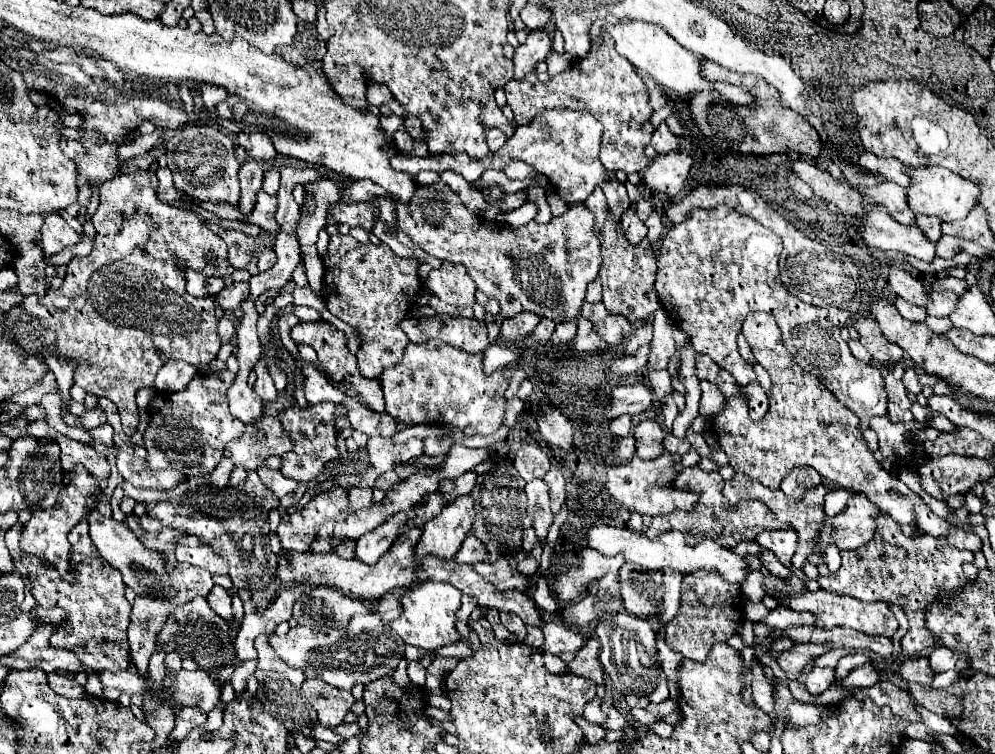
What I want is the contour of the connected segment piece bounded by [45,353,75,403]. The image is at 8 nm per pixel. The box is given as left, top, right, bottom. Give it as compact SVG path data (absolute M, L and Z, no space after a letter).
M47 353L45 363L47 363L49 369L55 373L61 399L63 399L65 403L69 403L69 401L71 401L69 389L71 389L71 385L73 385L73 369L75 369L75 365L73 365L73 363L67 363L67 361L63 361L61 357L51 355L51 353Z

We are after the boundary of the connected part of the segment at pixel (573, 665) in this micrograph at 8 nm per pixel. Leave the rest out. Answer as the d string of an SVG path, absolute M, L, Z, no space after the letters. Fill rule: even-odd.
M589 637L587 643L575 653L575 659L567 665L569 673L591 679L593 683L603 683L603 667L599 663L599 639Z

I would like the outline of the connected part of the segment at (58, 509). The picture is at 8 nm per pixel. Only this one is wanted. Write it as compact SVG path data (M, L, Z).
M77 463L71 471L63 473L63 479L67 479L67 483L63 483L57 503L47 511L33 511L31 519L23 525L21 551L31 553L31 555L39 555L43 559L43 563L57 569L63 579L67 579L69 583L75 583L75 577L71 571L73 567L69 563L71 545L67 543L67 533L71 531L73 525L77 525L87 515L87 511L91 511L89 501L97 491L101 491L101 487L99 487L97 479L81 463Z

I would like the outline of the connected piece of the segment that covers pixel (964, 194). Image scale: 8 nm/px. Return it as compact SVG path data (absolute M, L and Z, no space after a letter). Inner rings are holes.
M923 167L923 169L909 169L911 173L911 185L907 189L909 207L913 213L921 215L935 215L947 223L967 217L967 213L979 205L979 187L975 183L961 179L961 175L955 175L953 171L947 171L943 167Z

